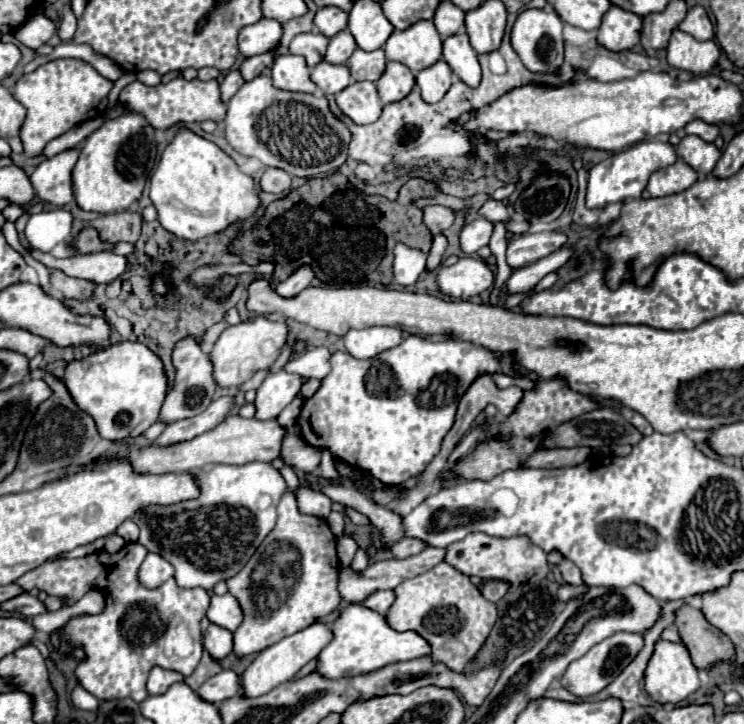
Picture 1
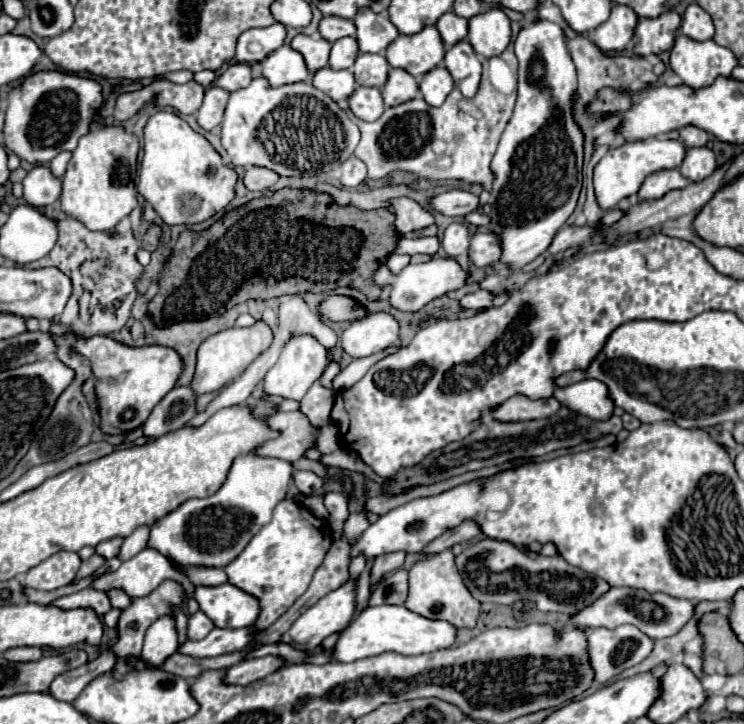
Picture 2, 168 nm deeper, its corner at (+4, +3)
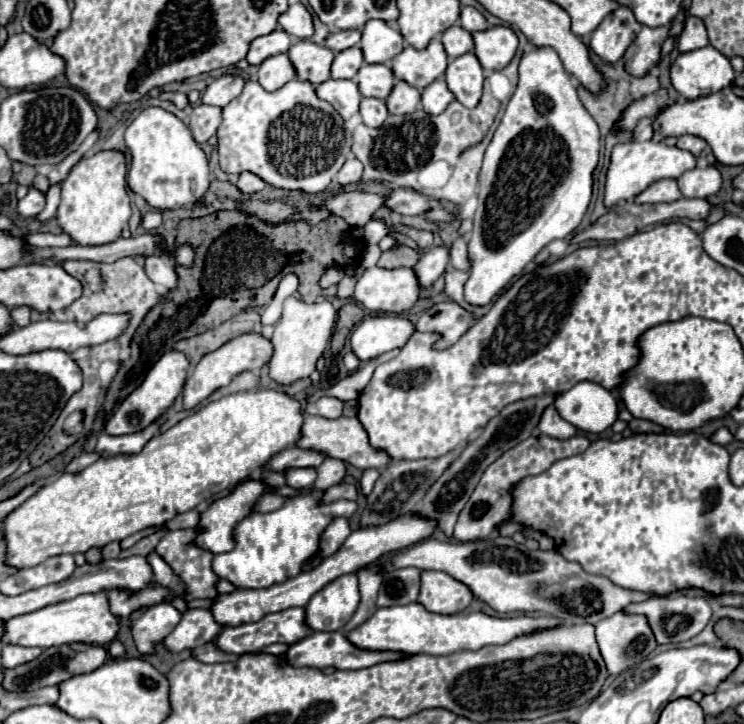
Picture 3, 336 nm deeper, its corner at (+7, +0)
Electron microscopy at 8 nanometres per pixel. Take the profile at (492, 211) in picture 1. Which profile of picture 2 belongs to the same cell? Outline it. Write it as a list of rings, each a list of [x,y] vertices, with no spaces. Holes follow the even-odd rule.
[[[444,191],[430,197],[430,207],[442,215],[460,215],[474,211],[478,207],[478,197],[468,191]]]

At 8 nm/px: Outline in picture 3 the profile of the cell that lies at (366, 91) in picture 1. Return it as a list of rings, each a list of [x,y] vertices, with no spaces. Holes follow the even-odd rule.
[[[361,98],[359,112],[361,112],[363,122],[371,128],[379,128],[385,122],[385,118],[389,116],[385,102],[379,98]]]

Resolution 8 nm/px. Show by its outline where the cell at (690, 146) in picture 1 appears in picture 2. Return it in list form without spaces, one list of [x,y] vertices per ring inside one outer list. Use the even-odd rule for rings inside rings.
[[[704,147],[704,149],[688,149],[686,151],[686,157],[684,157],[684,163],[680,167],[680,173],[698,183],[702,179],[706,179],[708,175],[712,175],[716,171],[716,157],[712,153],[712,149]]]

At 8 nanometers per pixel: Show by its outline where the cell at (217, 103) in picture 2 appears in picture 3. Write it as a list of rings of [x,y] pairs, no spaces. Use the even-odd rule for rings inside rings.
[[[199,104],[191,110],[189,126],[197,142],[207,142],[217,132],[219,124],[221,124],[221,108],[213,108],[211,104]]]

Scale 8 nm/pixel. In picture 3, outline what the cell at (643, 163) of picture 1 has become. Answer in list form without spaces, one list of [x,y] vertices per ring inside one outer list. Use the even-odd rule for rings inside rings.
[[[621,142],[615,144],[611,152],[611,164],[605,178],[605,192],[603,192],[603,204],[607,208],[613,208],[621,200],[635,198],[639,192],[643,192],[649,184],[663,180],[663,178],[679,178],[683,172],[691,170],[697,164],[695,156],[691,152],[685,152],[677,146],[667,146],[661,142]]]

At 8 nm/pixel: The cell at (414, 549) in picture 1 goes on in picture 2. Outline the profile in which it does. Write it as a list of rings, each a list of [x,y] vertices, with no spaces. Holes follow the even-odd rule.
[[[388,553],[384,557],[376,557],[376,561],[370,569],[370,589],[374,591],[386,573],[400,569],[404,563],[404,557],[406,557],[406,553]]]

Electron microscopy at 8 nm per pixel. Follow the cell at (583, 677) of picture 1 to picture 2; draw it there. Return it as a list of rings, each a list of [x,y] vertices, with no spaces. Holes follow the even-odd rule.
[[[620,625],[616,629],[596,627],[596,629],[588,631],[588,649],[590,649],[590,657],[592,657],[592,667],[596,669],[596,681],[606,683],[612,677],[620,675],[622,671],[644,661],[652,653],[654,641],[634,625]]]

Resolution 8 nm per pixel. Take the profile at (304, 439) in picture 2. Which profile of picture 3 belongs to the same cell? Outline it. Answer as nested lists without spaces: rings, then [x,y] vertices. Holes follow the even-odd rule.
[[[305,408],[304,412],[301,438],[297,440],[295,446],[309,448],[309,450],[315,450],[315,452],[325,452],[325,456],[329,456],[329,458],[339,458],[339,460],[349,462],[349,464],[353,464],[357,468],[363,468],[363,470],[365,468],[383,470],[391,462],[391,458],[385,452],[377,452],[377,450],[373,450],[369,446],[367,432],[363,430],[363,426],[361,426],[361,422],[357,418],[349,418],[342,414],[342,416],[335,418],[335,420],[327,420],[327,418],[309,414]]]

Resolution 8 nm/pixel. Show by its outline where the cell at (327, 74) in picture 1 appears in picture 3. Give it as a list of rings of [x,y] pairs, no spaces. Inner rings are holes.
[[[325,80],[325,84],[317,84],[315,92],[321,100],[327,100],[335,106],[335,110],[347,120],[359,110],[361,94],[357,90],[355,80]]]

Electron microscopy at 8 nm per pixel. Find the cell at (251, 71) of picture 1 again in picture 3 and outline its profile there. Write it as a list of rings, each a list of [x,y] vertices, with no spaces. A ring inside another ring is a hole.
[[[225,74],[225,76],[213,80],[213,82],[207,86],[201,102],[223,108],[223,106],[227,106],[233,98],[237,98],[237,96],[241,94],[243,86],[245,86],[245,80],[243,80],[241,76]]]

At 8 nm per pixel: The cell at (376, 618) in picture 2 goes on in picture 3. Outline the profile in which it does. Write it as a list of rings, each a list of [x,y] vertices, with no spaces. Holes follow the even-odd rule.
[[[405,604],[405,606],[389,606],[389,608],[377,608],[377,612],[365,620],[365,624],[353,628],[353,632],[347,632],[347,640],[361,648],[371,652],[405,652],[405,654],[431,654],[431,656],[445,656],[461,650],[479,650],[487,644],[505,644],[517,636],[531,634],[533,630],[541,628],[553,628],[559,620],[539,616],[519,616],[519,618],[493,618],[483,612],[473,614],[455,614],[455,616],[443,616],[427,612],[421,604]]]

